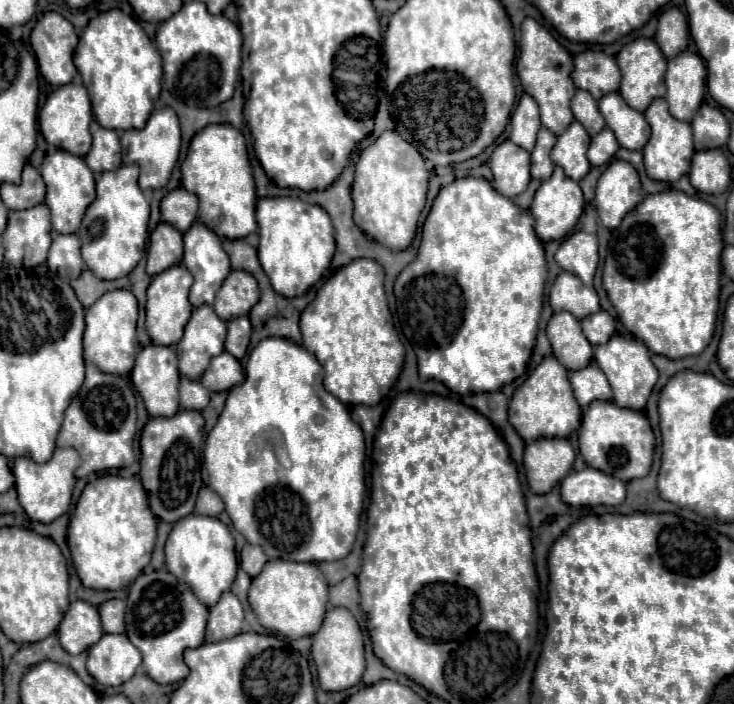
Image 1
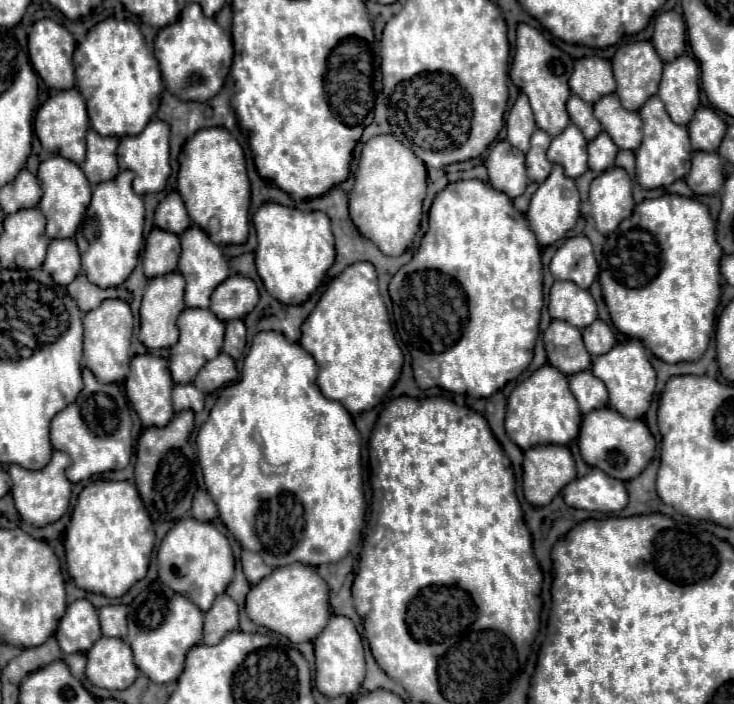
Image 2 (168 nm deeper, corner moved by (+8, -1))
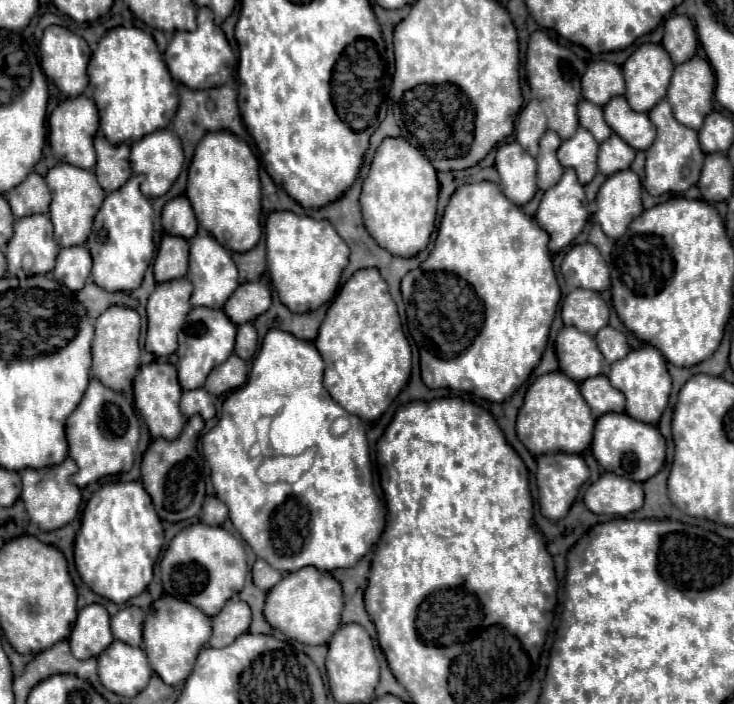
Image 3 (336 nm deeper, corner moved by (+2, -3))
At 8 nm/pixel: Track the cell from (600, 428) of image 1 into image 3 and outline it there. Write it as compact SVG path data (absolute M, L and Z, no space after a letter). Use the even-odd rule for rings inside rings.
M604 413L596 421L594 441L592 441L592 455L596 461L610 473L632 481L646 481L654 477L666 459L666 441L660 431L642 421L634 421L626 413Z

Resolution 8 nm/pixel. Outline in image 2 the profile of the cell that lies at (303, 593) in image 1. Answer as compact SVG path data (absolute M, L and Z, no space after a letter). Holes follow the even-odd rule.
M292 563L288 567L278 567L250 589L246 613L256 625L280 633L292 643L314 641L332 615L328 605L328 585L310 565Z

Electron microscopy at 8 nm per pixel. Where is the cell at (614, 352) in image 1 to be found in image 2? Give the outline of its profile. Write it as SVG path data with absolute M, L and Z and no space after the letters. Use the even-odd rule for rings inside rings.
M628 341L624 345L618 343L606 355L596 357L592 363L592 373L604 381L612 409L620 411L620 415L624 415L626 419L642 419L646 415L656 389L656 371L648 361L646 349L640 341Z

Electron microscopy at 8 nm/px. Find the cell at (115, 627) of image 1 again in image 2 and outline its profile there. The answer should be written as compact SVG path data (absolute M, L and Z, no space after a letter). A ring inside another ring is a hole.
M106 605L98 613L100 613L100 625L102 625L104 635L120 637L120 639L126 637L128 633L128 627L126 627L128 607L126 605Z

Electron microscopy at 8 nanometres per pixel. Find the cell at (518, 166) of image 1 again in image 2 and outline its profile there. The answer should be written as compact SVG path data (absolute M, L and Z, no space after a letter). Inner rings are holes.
M498 141L486 159L486 169L490 177L490 185L496 191L506 193L510 199L520 197L528 187L524 153L514 149L508 141Z

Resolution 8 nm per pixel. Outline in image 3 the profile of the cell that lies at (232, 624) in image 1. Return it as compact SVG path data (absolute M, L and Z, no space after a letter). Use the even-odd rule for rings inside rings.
M232 597L226 601L222 611L212 619L214 631L210 637L210 647L226 647L230 645L238 635L248 631L250 625L250 607L248 603L240 601L238 597Z

